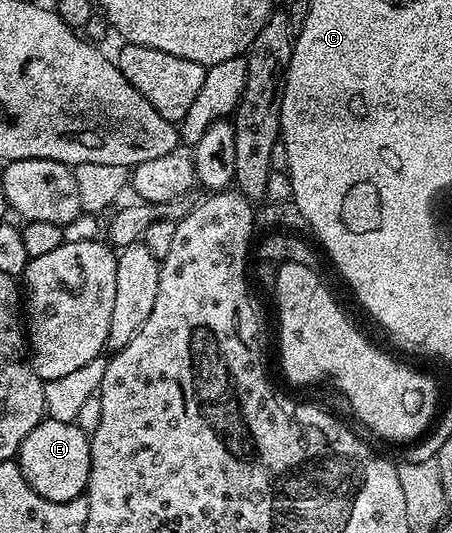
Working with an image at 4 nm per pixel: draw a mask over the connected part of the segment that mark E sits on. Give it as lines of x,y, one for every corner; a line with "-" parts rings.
44,418
38,426
29,430
29,434
19,447
17,463
25,482
41,498
49,502
69,502
84,495
89,482
91,465
91,441
88,433
79,429
75,422
61,422

